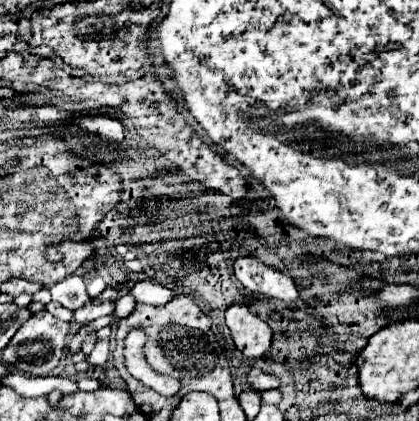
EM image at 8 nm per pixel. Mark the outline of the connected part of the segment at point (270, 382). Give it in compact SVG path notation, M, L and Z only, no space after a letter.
M252 369L248 375L246 375L246 385L252 387L254 391L268 391L268 389L276 389L280 385L280 381L272 375L266 375L258 369Z

